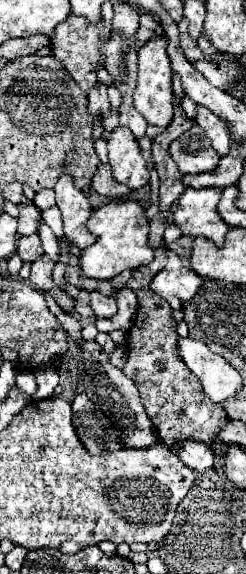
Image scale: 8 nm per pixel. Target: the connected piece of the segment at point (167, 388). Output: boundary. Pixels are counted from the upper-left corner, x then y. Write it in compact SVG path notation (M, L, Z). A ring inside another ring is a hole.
M161 246L155 250L155 258L151 264L137 268L135 276L129 280L129 288L139 298L137 318L127 334L127 364L123 368L123 374L129 376L141 394L143 406L147 410L147 416L151 418L153 426L157 428L161 444L167 448L175 444L183 444L185 440L195 440L203 444L213 444L217 432L223 430L223 426L229 422L227 414L223 412L221 404L211 402L203 388L199 388L197 376L179 360L179 334L177 334L177 322L173 318L171 306L157 296L149 288L149 280L167 264L167 250Z

